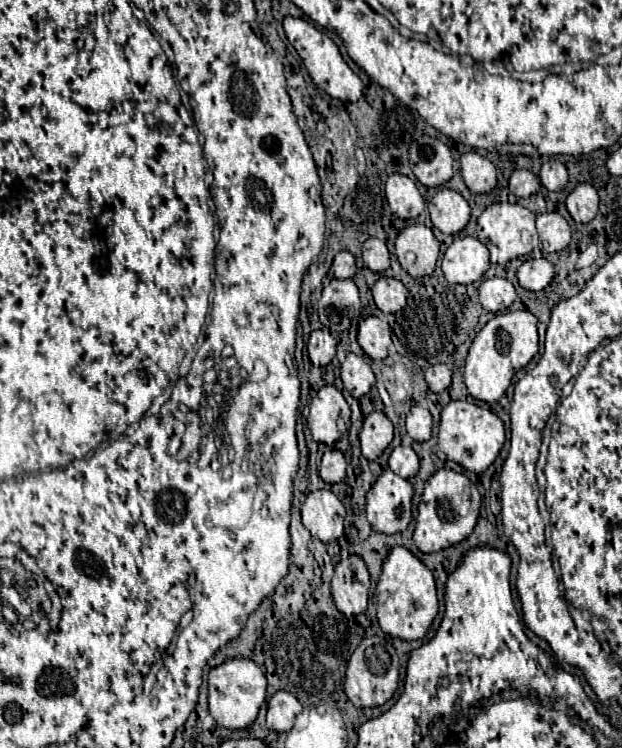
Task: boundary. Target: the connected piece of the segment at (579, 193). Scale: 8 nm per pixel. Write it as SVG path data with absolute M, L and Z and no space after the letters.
M579 184L567 196L567 210L575 222L581 224L591 222L597 216L597 208L599 208L599 196L591 184Z

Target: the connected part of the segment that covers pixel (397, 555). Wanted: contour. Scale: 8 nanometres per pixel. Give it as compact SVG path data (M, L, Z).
M393 548L383 564L383 572L375 590L375 604L377 620L385 634L407 642L421 640L439 612L439 600L431 570L407 548Z

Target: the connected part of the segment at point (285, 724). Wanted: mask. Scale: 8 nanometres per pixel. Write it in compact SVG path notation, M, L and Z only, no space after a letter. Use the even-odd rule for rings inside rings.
M277 692L267 704L267 730L287 732L293 728L297 712L301 712L299 700L289 692Z

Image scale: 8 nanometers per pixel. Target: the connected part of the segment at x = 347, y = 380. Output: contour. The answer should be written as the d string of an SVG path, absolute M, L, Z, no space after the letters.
M347 354L345 362L341 364L341 380L343 380L345 390L353 398L361 398L373 388L375 374L363 358L359 358L355 354Z

